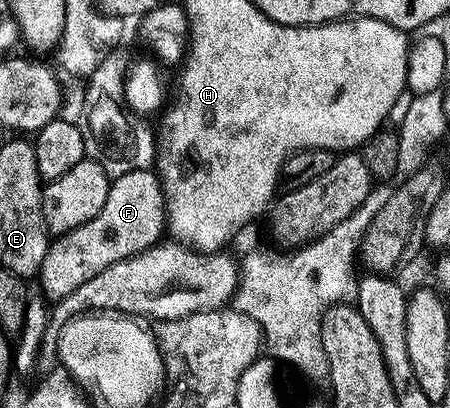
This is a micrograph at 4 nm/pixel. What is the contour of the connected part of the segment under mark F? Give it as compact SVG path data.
M154 169L125 172L125 176L112 181L109 196L105 196L105 204L93 220L58 235L48 245L38 279L43 280L51 299L69 296L69 292L81 288L81 284L105 272L105 268L156 245L164 237L166 224L167 197L158 173Z

